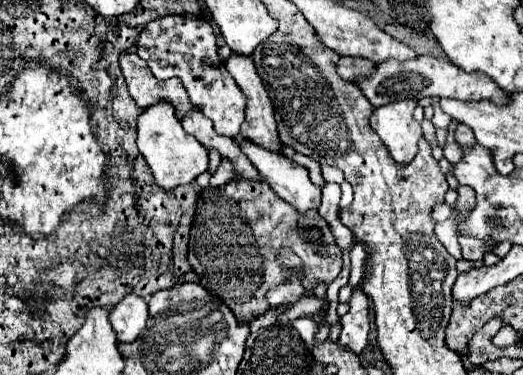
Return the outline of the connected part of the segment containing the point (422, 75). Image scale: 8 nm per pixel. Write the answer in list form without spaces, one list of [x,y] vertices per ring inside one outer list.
[[[429,55],[415,57],[409,61],[385,61],[385,65],[375,67],[375,75],[369,81],[359,81],[359,89],[365,93],[373,107],[381,107],[399,99],[421,99],[421,97],[451,97],[461,101],[481,101],[485,97],[493,97],[493,101],[501,101],[505,91],[497,89],[489,77],[481,77],[481,73],[467,73],[461,67],[453,65],[445,59],[435,59]]]

